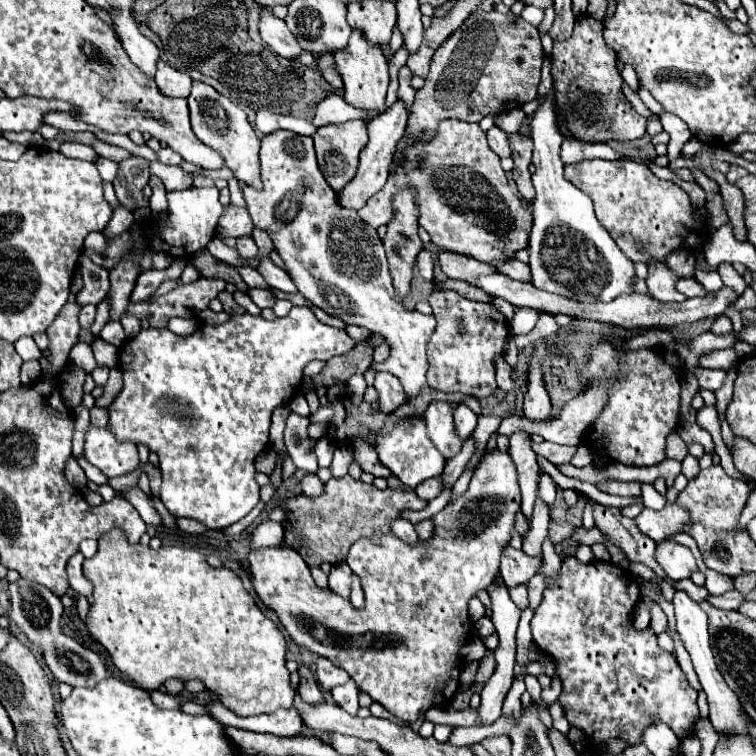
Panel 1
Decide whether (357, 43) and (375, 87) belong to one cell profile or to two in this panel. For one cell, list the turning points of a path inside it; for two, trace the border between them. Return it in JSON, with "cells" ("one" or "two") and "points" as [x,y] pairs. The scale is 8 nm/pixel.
{"cells":"one","points":[[362,66]]}

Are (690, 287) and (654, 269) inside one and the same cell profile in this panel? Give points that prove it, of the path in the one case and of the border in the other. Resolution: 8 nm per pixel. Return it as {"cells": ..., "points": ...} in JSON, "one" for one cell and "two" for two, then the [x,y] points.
{"cells":"two","points":[[681,278],[677,282],[676,287],[678,288],[678,291],[686,295],[687,298]]}

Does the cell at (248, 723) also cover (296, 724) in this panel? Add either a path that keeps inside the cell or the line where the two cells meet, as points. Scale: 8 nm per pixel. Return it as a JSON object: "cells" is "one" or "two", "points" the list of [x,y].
{"cells":"one","points":[[272,726]]}

